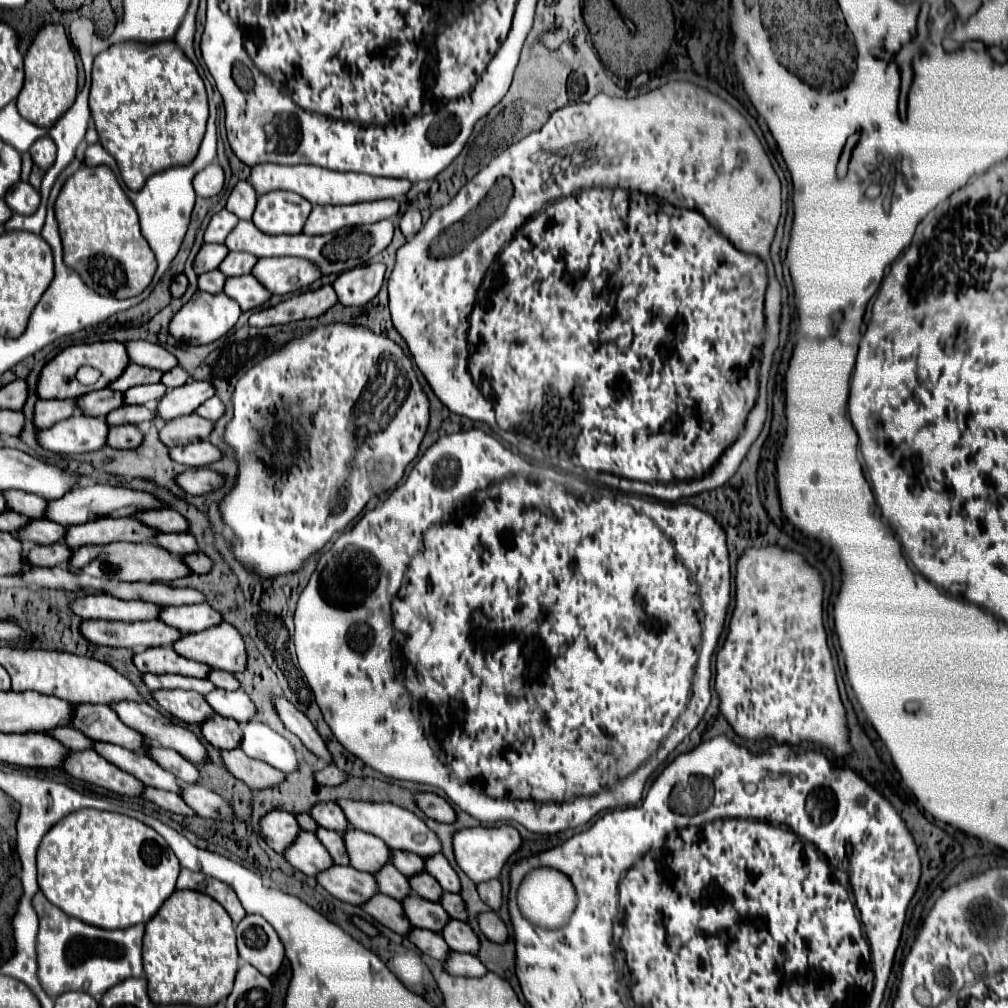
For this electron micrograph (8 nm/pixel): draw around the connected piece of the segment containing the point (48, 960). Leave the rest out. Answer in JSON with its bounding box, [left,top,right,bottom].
[34,892,144,1000]

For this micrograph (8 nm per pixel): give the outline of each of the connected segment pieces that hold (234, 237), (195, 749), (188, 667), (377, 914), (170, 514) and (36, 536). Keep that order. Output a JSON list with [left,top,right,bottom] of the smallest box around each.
[[226,220,394,274],[114,702,208,764],[134,648,212,678],[362,894,414,936],[136,508,190,532],[20,520,66,544]]

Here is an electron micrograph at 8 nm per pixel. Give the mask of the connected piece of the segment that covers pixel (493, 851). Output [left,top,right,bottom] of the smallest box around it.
[454,826,522,884]

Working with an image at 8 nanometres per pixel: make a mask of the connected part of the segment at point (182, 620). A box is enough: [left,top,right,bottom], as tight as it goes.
[162,604,222,632]

